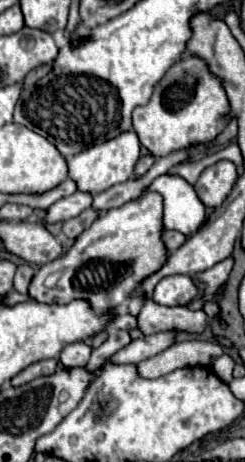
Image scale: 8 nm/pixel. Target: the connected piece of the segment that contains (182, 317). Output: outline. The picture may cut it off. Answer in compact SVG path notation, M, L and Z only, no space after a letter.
M147 300L137 316L137 328L143 334L157 334L163 330L181 330L181 332L203 332L207 326L207 314L203 310L191 312L185 306L161 306L153 300Z

